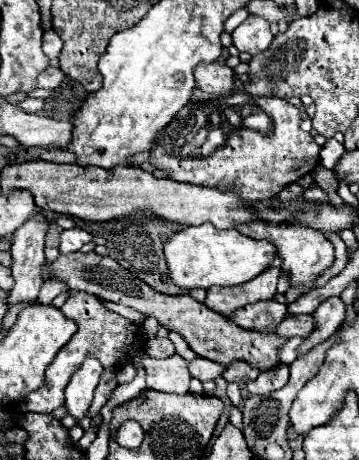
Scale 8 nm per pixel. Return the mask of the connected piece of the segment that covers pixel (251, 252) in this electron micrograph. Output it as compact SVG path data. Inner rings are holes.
M212 224L186 226L184 230L172 234L164 244L164 256L170 270L170 278L176 286L192 288L210 288L210 286L236 286L256 278L264 272L276 248L268 240L252 240L238 230L218 230Z

